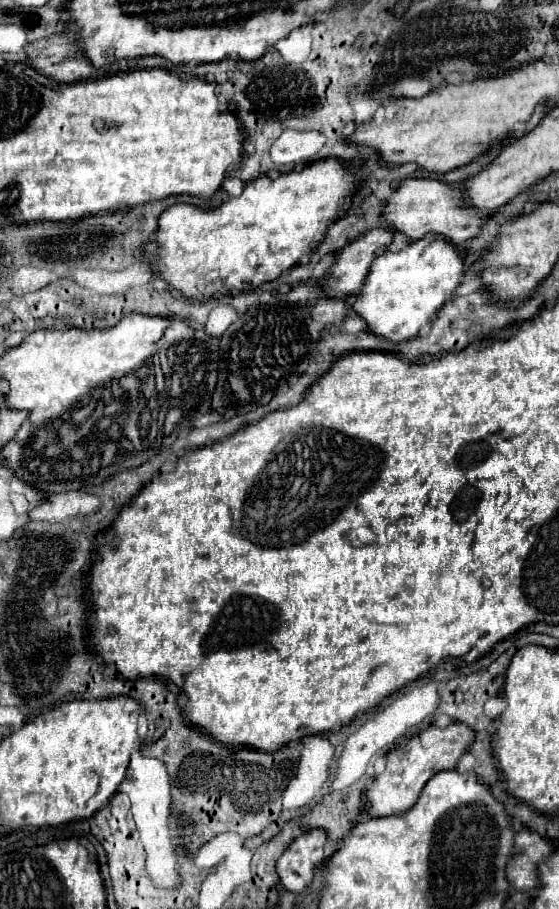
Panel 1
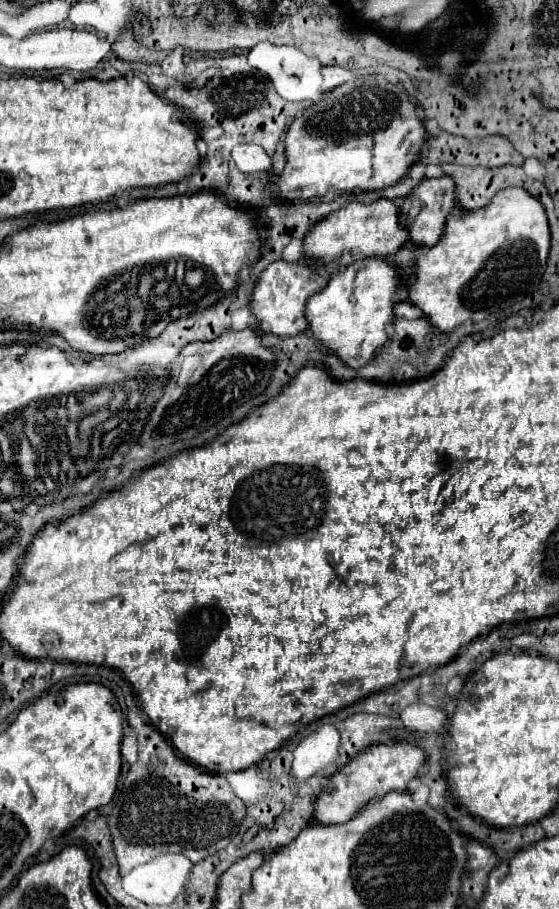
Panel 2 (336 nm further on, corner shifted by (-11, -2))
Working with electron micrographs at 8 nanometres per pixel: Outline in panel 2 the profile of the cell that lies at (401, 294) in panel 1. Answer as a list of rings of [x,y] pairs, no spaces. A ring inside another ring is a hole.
[[[370,257],[370,259],[360,259],[354,263],[356,275],[352,271],[342,271],[330,277],[330,281],[326,283],[324,289],[320,289],[318,293],[314,293],[308,303],[306,303],[306,321],[308,321],[308,329],[312,331],[314,339],[318,339],[326,349],[330,349],[342,363],[346,363],[348,367],[362,367],[366,365],[376,349],[380,349],[388,337],[390,337],[390,327],[394,321],[394,293],[398,291],[398,269],[394,265],[388,265],[384,259],[380,257]]]

